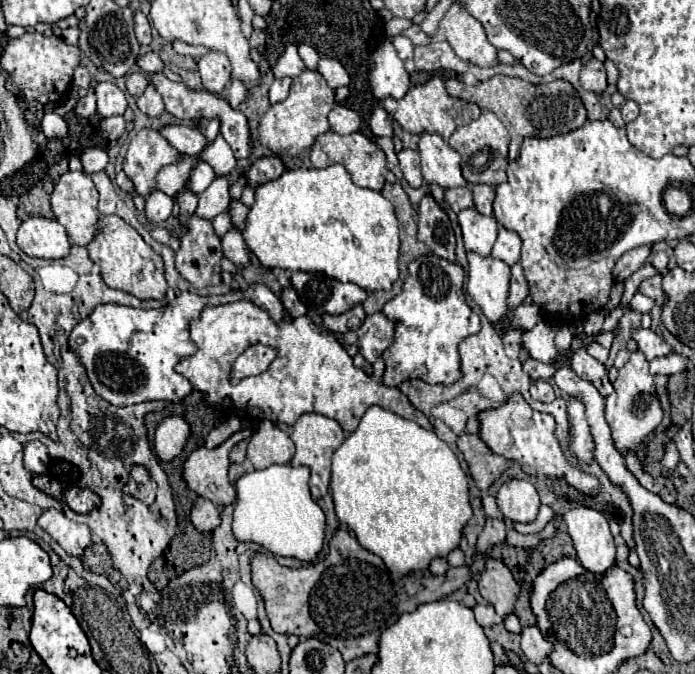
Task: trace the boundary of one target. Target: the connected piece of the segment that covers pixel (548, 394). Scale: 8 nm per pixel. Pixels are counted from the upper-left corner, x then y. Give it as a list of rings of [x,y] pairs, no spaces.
[[[534,381],[530,385],[530,395],[532,395],[532,399],[542,401],[542,403],[550,403],[556,397],[554,389],[552,389],[552,385],[548,381]]]

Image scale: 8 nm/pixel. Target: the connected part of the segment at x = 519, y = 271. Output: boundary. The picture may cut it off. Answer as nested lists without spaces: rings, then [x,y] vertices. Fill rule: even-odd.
[[[516,263],[516,265],[512,265],[512,277],[510,277],[510,297],[508,297],[510,307],[522,305],[524,299],[528,297],[528,293],[530,293],[530,287],[524,277],[524,269],[520,263]]]

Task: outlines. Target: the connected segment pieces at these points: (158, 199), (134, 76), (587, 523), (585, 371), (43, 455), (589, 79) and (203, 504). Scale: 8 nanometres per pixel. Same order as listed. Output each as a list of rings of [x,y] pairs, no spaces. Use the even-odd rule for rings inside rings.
[[[152,191],[146,197],[146,211],[144,211],[148,223],[162,223],[172,215],[172,197],[168,197],[162,191]]]
[[[134,71],[134,73],[128,73],[128,75],[126,75],[126,89],[128,89],[130,95],[138,97],[138,95],[144,93],[146,87],[148,87],[148,79],[146,79],[144,73]]]
[[[574,507],[564,515],[566,531],[572,537],[578,561],[590,573],[602,575],[616,561],[616,547],[606,517],[590,507]]]
[[[578,349],[574,355],[572,355],[572,361],[570,361],[570,367],[572,371],[580,377],[580,379],[586,379],[586,381],[598,381],[606,375],[606,369],[600,361],[596,361],[594,357],[590,357],[586,353],[586,349]]]
[[[30,441],[28,445],[24,445],[24,467],[30,473],[44,473],[48,461],[48,449],[40,441]]]
[[[590,59],[580,71],[580,83],[592,93],[602,93],[606,89],[606,71],[602,61]]]
[[[198,499],[190,511],[190,521],[198,531],[214,531],[220,525],[220,507],[208,499]]]

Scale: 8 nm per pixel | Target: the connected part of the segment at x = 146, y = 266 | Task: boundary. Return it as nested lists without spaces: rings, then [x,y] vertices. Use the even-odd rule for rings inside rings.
[[[118,215],[100,217],[96,227],[98,233],[92,239],[92,243],[88,243],[86,247],[90,259],[100,265],[104,283],[112,289],[120,289],[130,295],[136,295],[138,299],[162,299],[168,289],[164,279],[164,261],[160,259],[160,255],[152,251],[150,245],[144,243],[140,233]]]

